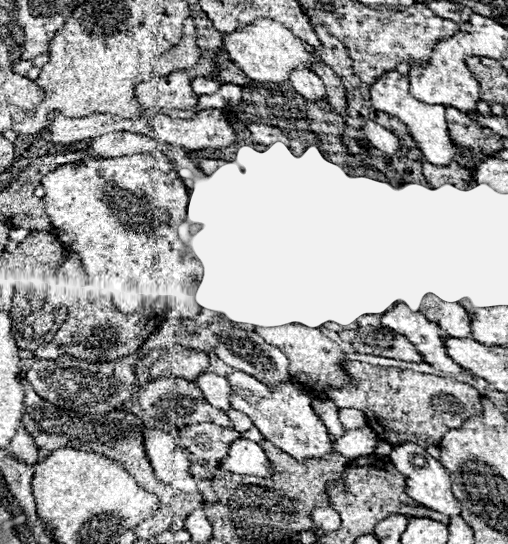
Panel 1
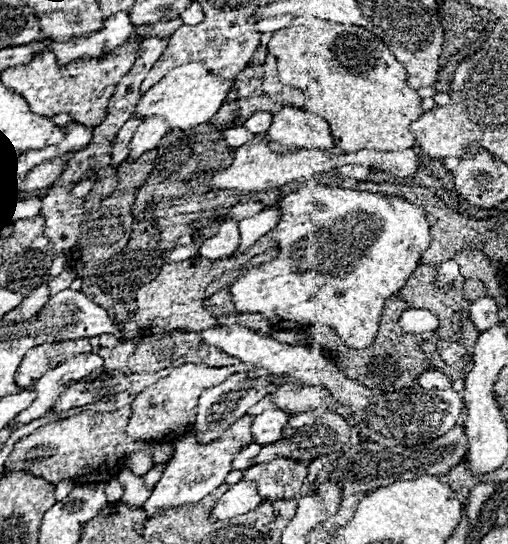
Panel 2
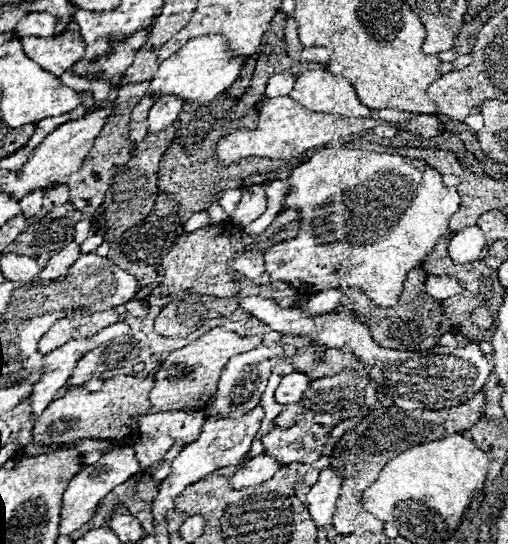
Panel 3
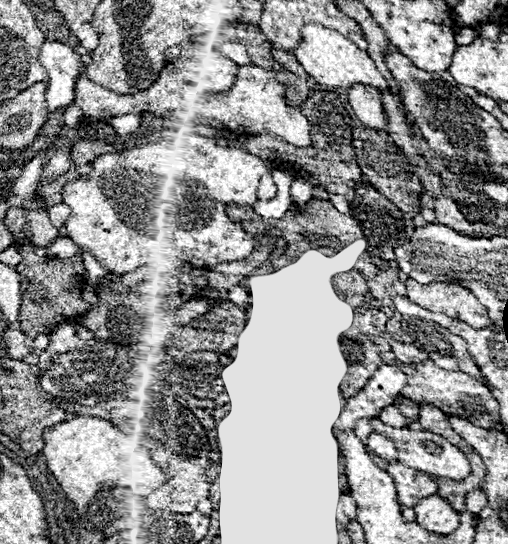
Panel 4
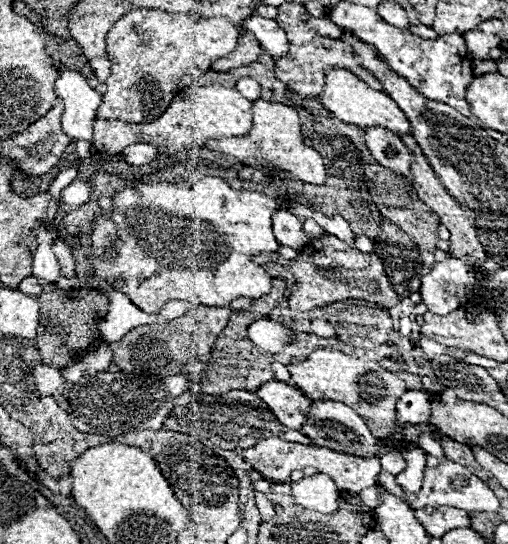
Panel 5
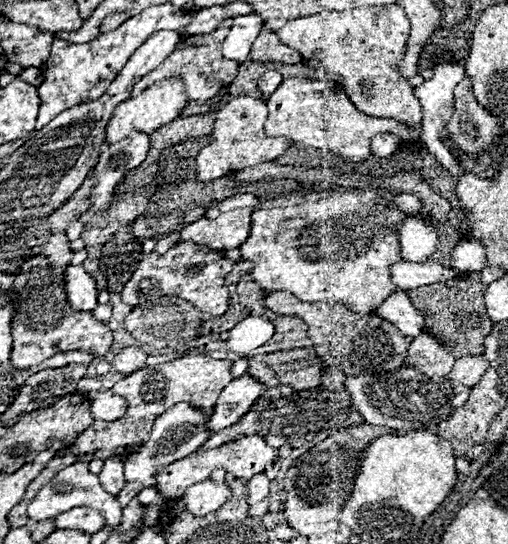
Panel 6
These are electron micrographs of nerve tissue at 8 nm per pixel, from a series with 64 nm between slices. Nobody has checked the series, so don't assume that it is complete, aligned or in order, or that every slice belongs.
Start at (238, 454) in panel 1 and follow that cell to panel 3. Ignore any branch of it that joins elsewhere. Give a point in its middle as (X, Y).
(261, 468)

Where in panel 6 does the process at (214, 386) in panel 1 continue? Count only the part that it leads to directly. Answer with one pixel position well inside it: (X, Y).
(233, 402)

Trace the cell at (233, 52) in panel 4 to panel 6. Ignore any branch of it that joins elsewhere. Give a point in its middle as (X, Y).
(270, 81)

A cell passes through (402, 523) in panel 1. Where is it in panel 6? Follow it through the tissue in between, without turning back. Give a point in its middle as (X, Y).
(90, 521)

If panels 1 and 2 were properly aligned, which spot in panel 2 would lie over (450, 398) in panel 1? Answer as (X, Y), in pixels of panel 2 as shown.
(43, 444)

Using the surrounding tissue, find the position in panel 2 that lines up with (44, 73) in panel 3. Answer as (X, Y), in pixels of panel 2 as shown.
(19, 106)

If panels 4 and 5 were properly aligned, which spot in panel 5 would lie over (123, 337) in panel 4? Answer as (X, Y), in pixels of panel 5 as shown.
(143, 367)

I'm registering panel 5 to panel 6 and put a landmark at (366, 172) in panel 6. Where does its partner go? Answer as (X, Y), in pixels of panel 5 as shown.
(153, 179)

